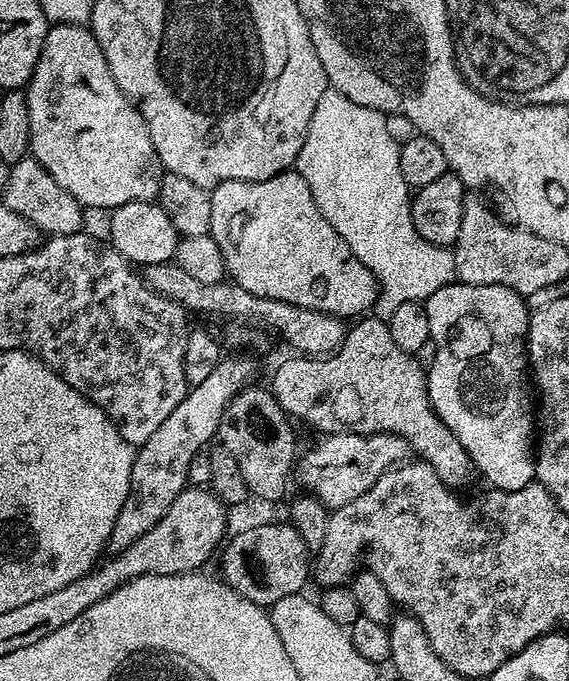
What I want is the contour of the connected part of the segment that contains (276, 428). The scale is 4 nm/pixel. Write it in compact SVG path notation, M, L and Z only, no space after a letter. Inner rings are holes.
M249 386L243 388L228 404L220 423L218 440L222 447L238 462L238 470L242 470L242 478L246 482L249 493L260 500L276 500L284 492L288 484L288 475L293 475L294 461L297 459L296 436L292 433L293 421L287 412L280 409L275 395L264 388Z

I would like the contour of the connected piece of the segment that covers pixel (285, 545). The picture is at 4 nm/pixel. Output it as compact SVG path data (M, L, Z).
M291 523L256 524L253 528L242 529L232 541L230 540L223 545L222 555L219 557L220 568L224 571L224 583L229 584L239 596L261 606L270 606L282 598L290 598L305 591L304 583L310 580L310 553L306 542L302 542L298 530L292 527Z

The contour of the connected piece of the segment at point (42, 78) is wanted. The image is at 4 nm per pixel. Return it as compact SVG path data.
M52 24L49 27L42 46L42 54L38 58L31 80L26 85L26 95L28 109L30 110L31 159L37 160L48 171L50 178L54 178L54 182L58 182L58 186L62 186L62 190L69 192L85 209L105 208L105 210L111 210L122 206L126 202L134 202L135 200L155 201L159 197L160 181L164 179L166 173L164 167L160 165L158 154L154 150L154 142L150 138L150 130L146 126L142 114L137 110L136 105L128 99L128 95L121 90L118 82L114 82L114 74L110 74L110 66L106 62L106 54L102 54L102 46L98 46L94 34L85 25Z

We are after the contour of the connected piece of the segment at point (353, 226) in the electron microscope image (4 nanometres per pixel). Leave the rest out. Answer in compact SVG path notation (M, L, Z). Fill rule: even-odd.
M329 86L322 98L318 98L318 107L314 110L314 118L310 118L310 130L306 134L306 142L302 142L302 150L294 168L306 186L310 186L310 194L314 194L318 210L322 210L322 218L334 226L358 262L362 262L362 266L374 274L378 285L374 312L379 319L387 322L394 310L402 306L402 302L423 302L430 294L434 294L434 290L442 290L442 286L453 283L457 275L453 249L422 238L418 230L414 230L410 189L402 178L400 145L390 138L385 117L385 113L358 106L358 102L350 102L350 98Z

